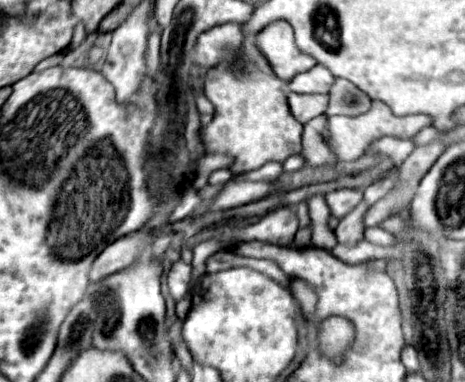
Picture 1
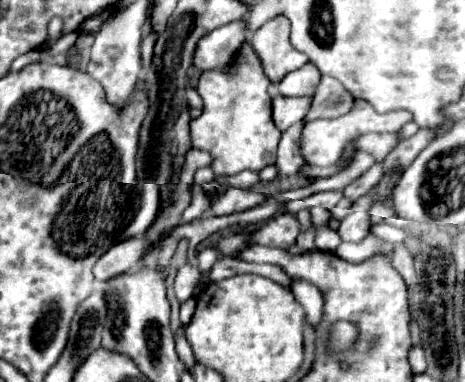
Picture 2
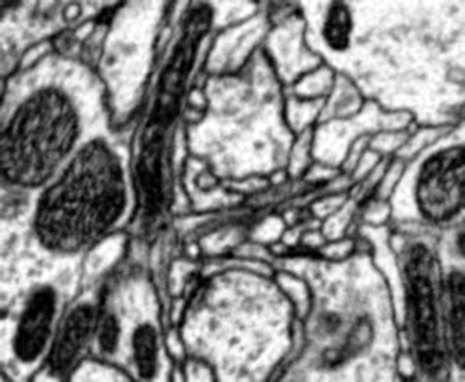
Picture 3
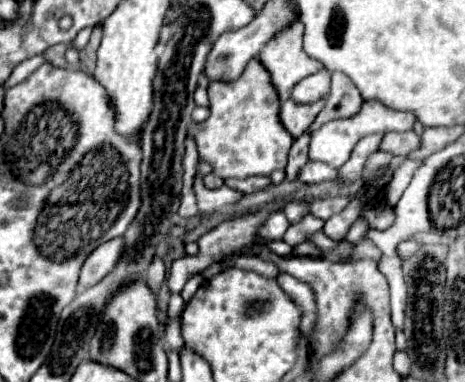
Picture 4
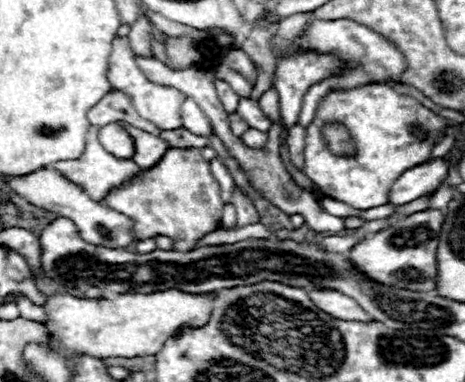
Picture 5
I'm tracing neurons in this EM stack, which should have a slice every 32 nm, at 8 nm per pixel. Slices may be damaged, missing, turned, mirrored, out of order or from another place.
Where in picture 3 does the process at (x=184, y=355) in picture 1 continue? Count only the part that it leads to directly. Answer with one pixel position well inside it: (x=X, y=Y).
(x=177, y=349)

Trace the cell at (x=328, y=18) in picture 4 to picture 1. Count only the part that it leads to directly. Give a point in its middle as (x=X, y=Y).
(x=410, y=31)

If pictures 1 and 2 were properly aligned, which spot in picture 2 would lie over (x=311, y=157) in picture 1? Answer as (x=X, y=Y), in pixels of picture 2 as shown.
(x=286, y=166)

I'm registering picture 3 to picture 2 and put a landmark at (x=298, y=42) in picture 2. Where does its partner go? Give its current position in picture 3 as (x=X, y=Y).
(x=313, y=41)

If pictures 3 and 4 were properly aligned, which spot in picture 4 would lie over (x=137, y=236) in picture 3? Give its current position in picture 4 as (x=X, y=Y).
(x=139, y=240)

